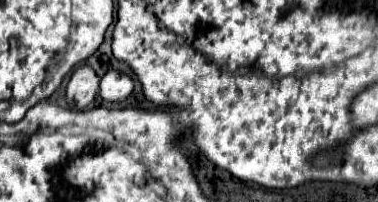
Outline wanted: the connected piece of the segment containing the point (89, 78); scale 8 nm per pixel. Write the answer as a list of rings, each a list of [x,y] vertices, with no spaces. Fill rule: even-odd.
[[[78,67],[66,87],[66,101],[74,109],[86,109],[98,93],[98,77],[92,67]]]

